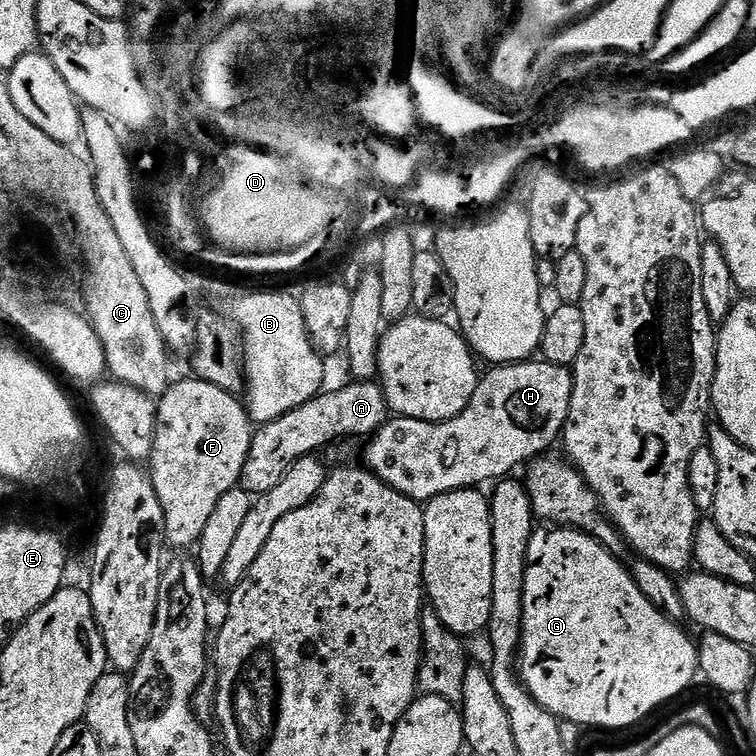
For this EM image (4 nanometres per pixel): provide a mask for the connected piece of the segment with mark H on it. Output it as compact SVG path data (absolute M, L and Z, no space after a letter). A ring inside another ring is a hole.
M543 358L524 360L521 364L492 366L481 375L476 383L474 398L458 414L442 423L415 420L396 416L383 424L367 441L363 463L389 488L409 496L411 500L427 502L443 492L459 488L484 486L487 480L499 481L507 477L519 464L535 461L552 443L561 439L564 423L570 410L572 393L572 368L549 364Z

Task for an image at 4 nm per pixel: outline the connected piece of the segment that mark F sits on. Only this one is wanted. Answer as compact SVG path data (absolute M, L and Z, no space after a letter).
M199 378L191 379L177 379L159 397L156 433L150 457L150 475L158 494L158 502L162 502L167 543L171 547L173 544L176 548L188 549L199 541L202 530L206 530L206 521L210 519L214 506L218 506L218 498L239 485L242 466L246 466L246 454L250 454L254 431L247 407L241 401L239 404L236 401L239 399L233 393Z

